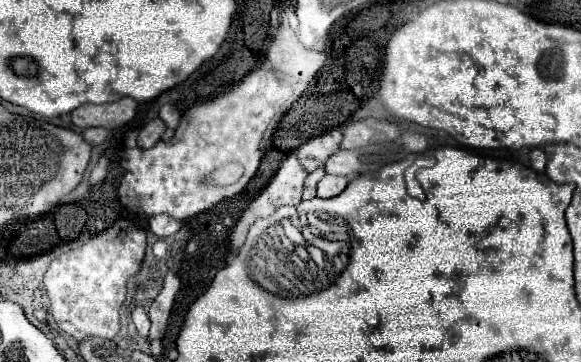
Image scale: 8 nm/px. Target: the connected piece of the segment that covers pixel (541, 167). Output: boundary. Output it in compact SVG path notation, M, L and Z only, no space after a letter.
M533 148L529 158L531 158L531 168L533 168L535 172L545 172L545 162L547 162L547 158L545 158L545 152L543 152L541 148Z

